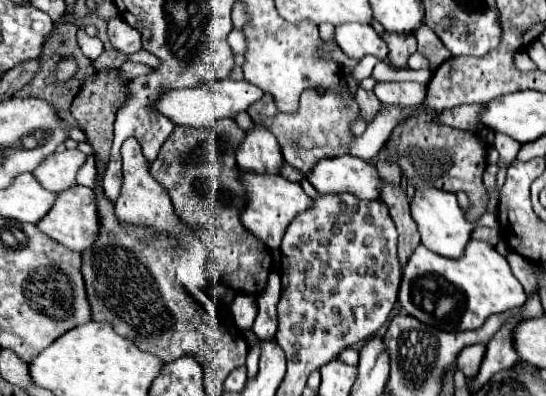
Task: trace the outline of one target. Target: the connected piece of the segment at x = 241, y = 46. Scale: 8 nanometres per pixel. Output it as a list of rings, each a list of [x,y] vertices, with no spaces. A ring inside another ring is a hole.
[[[232,30],[228,35],[228,43],[235,54],[243,55],[246,50],[245,38],[240,30]]]

